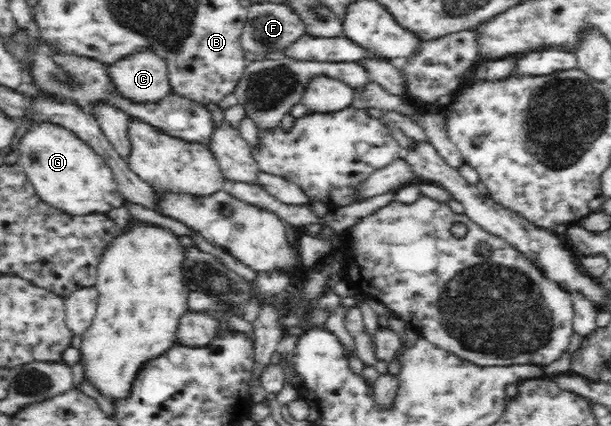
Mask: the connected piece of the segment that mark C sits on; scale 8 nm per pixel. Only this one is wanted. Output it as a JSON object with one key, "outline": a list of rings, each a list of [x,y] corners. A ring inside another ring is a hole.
{"outline":[[[143,52],[106,65],[114,91],[132,103],[156,103],[173,93],[164,59]]]}

